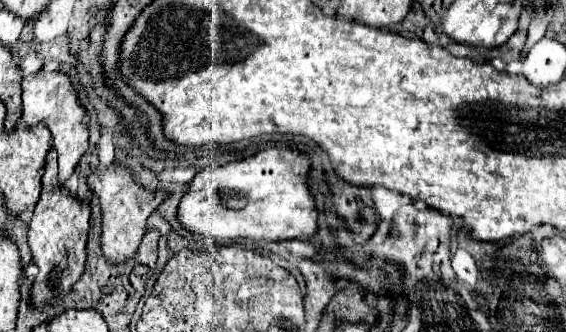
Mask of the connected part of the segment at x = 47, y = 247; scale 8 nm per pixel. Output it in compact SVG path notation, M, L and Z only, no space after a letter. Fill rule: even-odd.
M54 147L48 151L46 159L46 173L42 177L42 195L36 203L30 229L28 229L28 243L32 249L34 263L38 265L40 273L32 287L32 303L42 307L52 299L66 295L70 285L74 285L86 261L86 239L88 239L88 219L90 219L90 205L76 199L64 187L58 187L58 155L54 155Z

